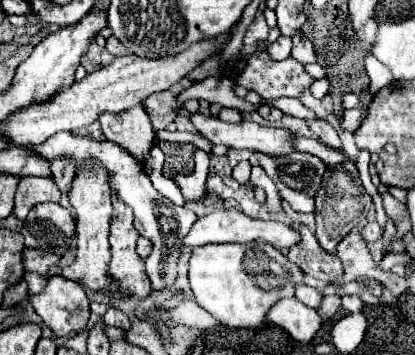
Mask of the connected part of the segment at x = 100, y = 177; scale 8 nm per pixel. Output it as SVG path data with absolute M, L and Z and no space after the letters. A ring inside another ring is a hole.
M86 160L78 170L76 178L70 188L70 204L76 210L76 234L78 234L78 252L76 260L72 265L58 267L53 265L50 268L50 276L58 274L68 280L74 280L82 284L84 288L92 292L102 292L110 302L118 298L126 298L128 294L112 280L108 262L110 262L110 244L108 244L108 224L112 216L112 202L110 202L110 184L108 184L108 172L98 160Z

